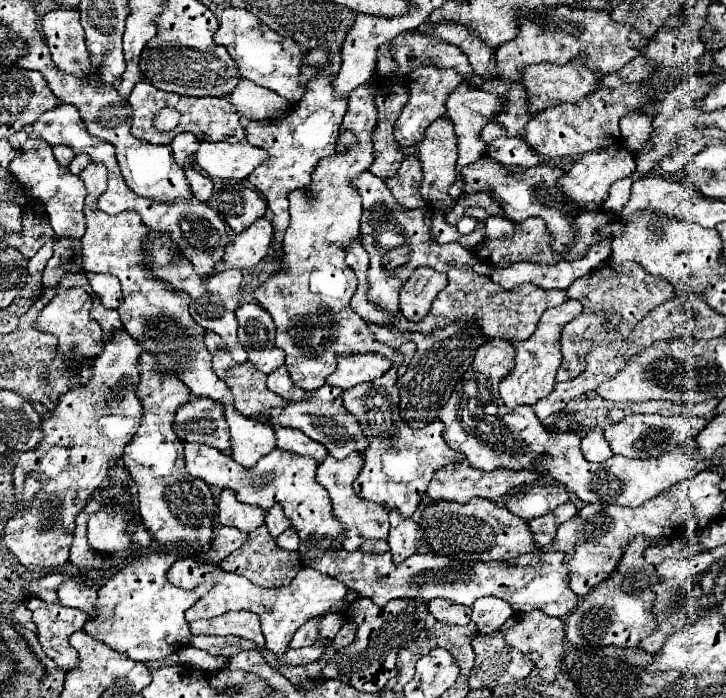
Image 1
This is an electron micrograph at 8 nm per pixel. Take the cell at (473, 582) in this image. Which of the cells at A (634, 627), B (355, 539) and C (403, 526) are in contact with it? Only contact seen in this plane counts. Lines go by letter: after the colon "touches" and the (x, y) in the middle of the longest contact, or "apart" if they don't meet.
A: touches (575, 607)
B: touches (350, 551)
C: touches (400, 562)

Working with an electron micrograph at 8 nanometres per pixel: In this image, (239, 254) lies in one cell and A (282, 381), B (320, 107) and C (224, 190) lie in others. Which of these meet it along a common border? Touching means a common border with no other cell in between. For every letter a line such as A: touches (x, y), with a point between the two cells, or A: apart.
A: apart
B: touches (272, 226)
C: touches (251, 225)

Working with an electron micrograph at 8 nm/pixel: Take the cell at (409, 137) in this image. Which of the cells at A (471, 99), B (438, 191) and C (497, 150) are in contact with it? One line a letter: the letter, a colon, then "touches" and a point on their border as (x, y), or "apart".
A: touches (451, 93)
B: touches (424, 132)
C: apart

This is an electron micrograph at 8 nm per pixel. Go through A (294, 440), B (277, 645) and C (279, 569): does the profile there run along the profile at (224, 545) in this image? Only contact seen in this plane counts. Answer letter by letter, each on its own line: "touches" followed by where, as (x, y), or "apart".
A: apart
B: touches (209, 563)
C: touches (234, 550)

